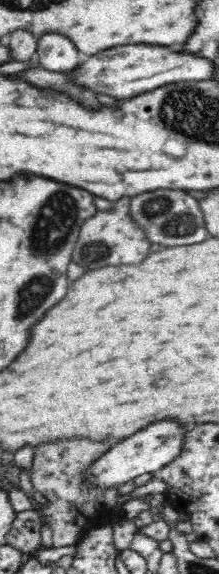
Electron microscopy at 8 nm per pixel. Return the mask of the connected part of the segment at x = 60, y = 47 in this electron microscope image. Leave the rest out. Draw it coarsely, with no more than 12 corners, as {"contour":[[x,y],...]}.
{"contour":[[59,34],[39,40],[39,64],[67,72],[79,64],[77,48]]}

